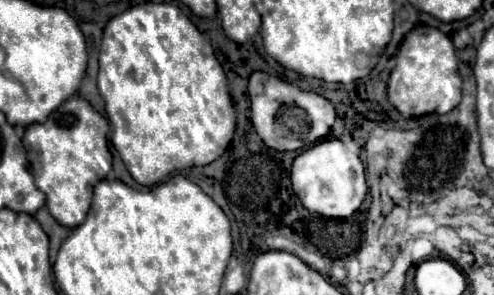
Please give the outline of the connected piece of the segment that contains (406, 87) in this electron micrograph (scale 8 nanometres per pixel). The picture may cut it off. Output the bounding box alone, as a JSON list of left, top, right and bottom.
[387,25,461,117]

